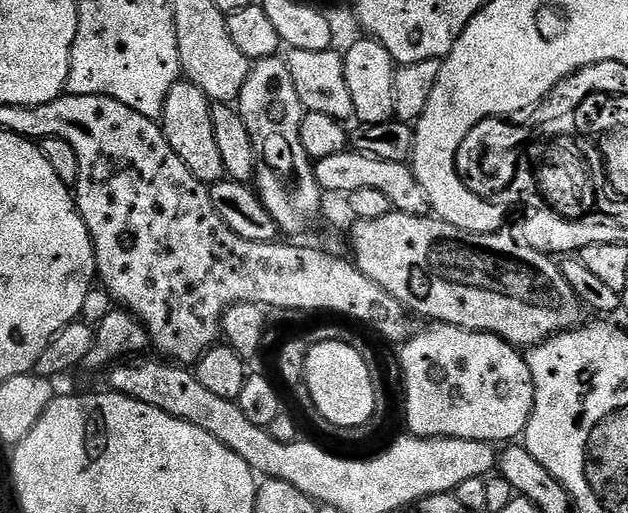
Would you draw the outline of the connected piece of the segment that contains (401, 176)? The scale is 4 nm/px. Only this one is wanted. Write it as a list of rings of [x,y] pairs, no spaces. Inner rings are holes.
[[[352,149],[336,156],[324,156],[313,163],[314,175],[323,192],[330,190],[339,196],[356,192],[356,188],[376,188],[376,192],[384,192],[388,196],[391,207],[399,214],[425,215],[430,210],[430,201],[420,188],[413,169],[407,163],[396,160],[376,160],[376,156],[364,156]]]

